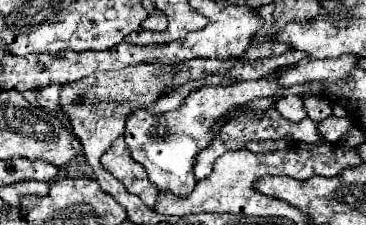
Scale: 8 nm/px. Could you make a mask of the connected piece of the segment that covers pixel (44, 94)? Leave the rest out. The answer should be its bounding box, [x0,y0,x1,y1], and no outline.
[35,86,61,110]

